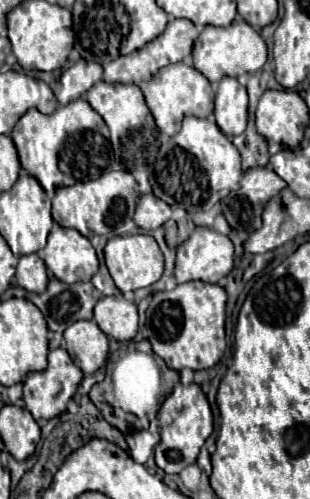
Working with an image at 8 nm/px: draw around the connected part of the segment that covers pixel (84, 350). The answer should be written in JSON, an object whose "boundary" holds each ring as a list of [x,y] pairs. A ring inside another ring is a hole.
{"boundary":[[[76,321],[64,331],[66,351],[72,361],[90,375],[106,365],[108,359],[108,335],[94,321]]]}

